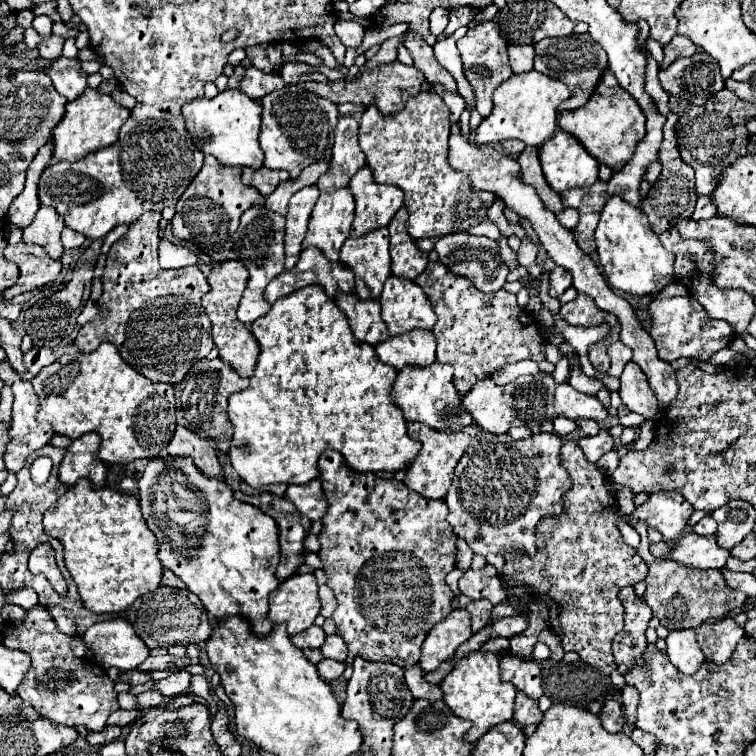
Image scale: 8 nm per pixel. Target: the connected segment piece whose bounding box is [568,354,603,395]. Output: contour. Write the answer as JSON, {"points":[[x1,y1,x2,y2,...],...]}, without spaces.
{"points":[[572,354,570,360,572,362,572,370,568,383,581,393,596,395,603,387,602,381,586,376,580,369,578,360,574,354]]}

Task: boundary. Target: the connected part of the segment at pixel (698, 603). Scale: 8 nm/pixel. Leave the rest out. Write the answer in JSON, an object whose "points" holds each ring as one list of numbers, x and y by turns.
{"points":[[641,520,631,522,631,526,639,532,641,538,637,553,646,562,648,574,645,578,647,590,643,594,647,606,653,610,653,616,665,626,667,630,687,630,697,628,709,618,721,618,739,608,747,594,731,590,723,574,719,570,697,570,697,568,683,568,681,564,675,564,673,560,654,557,648,549,647,524]]}

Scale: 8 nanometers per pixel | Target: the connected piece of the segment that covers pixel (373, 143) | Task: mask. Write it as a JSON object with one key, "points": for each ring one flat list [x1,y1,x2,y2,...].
{"points":[[423,90,421,96,403,94,403,100,405,108,395,116,383,116,375,106,369,106,361,116,359,146,367,156,375,182,395,184,403,190,409,212,407,232,413,240,439,238,481,224,495,202,495,194,475,190,467,176,449,166,449,108,431,90]]}

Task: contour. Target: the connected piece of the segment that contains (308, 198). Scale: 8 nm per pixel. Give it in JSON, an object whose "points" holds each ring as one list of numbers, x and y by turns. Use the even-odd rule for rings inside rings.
{"points":[[317,186,303,188,291,196,289,212,287,212,287,228,285,228,285,270,293,270,301,254,301,242,307,232,307,222,311,210,319,198]]}

